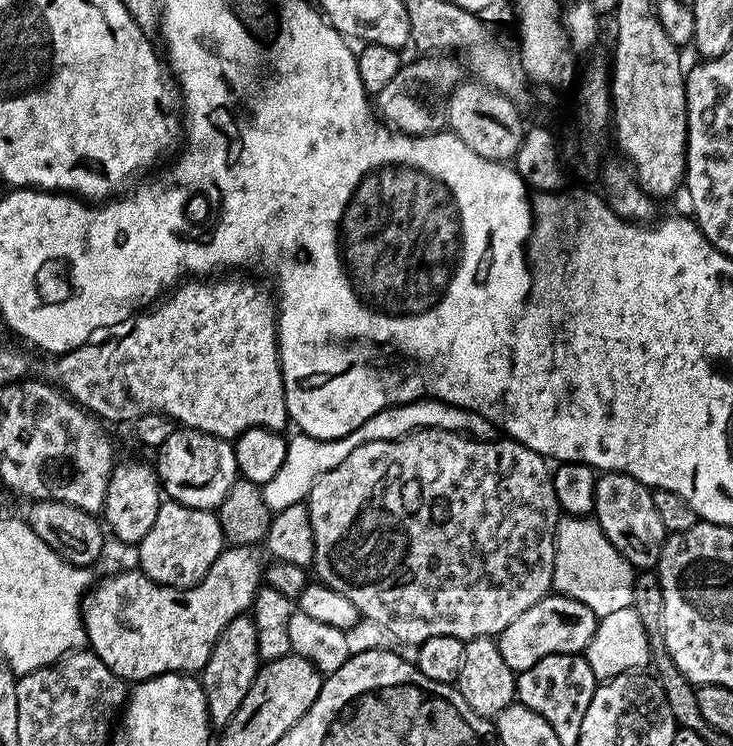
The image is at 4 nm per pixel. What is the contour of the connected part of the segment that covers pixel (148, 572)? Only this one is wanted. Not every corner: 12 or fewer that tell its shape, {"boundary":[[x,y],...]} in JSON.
{"boundary":[[165,499],[139,542],[156,584],[191,588],[225,547],[215,511]]}

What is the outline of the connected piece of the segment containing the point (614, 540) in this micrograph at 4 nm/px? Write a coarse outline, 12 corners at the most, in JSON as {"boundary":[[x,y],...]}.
{"boundary":[[596,477],[594,519],[636,570],[659,565],[666,533],[652,489]]}

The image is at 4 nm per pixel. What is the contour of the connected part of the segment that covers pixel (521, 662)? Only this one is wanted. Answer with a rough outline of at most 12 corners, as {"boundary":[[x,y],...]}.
{"boundary":[[549,594],[522,610],[496,645],[519,674],[580,654],[598,617]]}

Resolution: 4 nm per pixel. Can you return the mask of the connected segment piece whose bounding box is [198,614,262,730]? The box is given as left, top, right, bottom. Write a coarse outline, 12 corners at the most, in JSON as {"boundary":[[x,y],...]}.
{"boundary":[[251,615],[218,634],[198,676],[222,730],[261,663]]}

